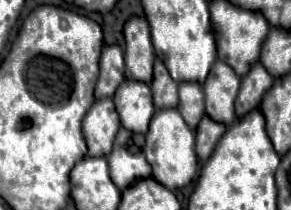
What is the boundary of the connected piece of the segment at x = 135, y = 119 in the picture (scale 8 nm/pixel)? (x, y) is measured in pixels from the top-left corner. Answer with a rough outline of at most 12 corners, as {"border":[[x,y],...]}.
{"border":[[124,79],[114,103],[128,131],[148,131],[148,83]]}

